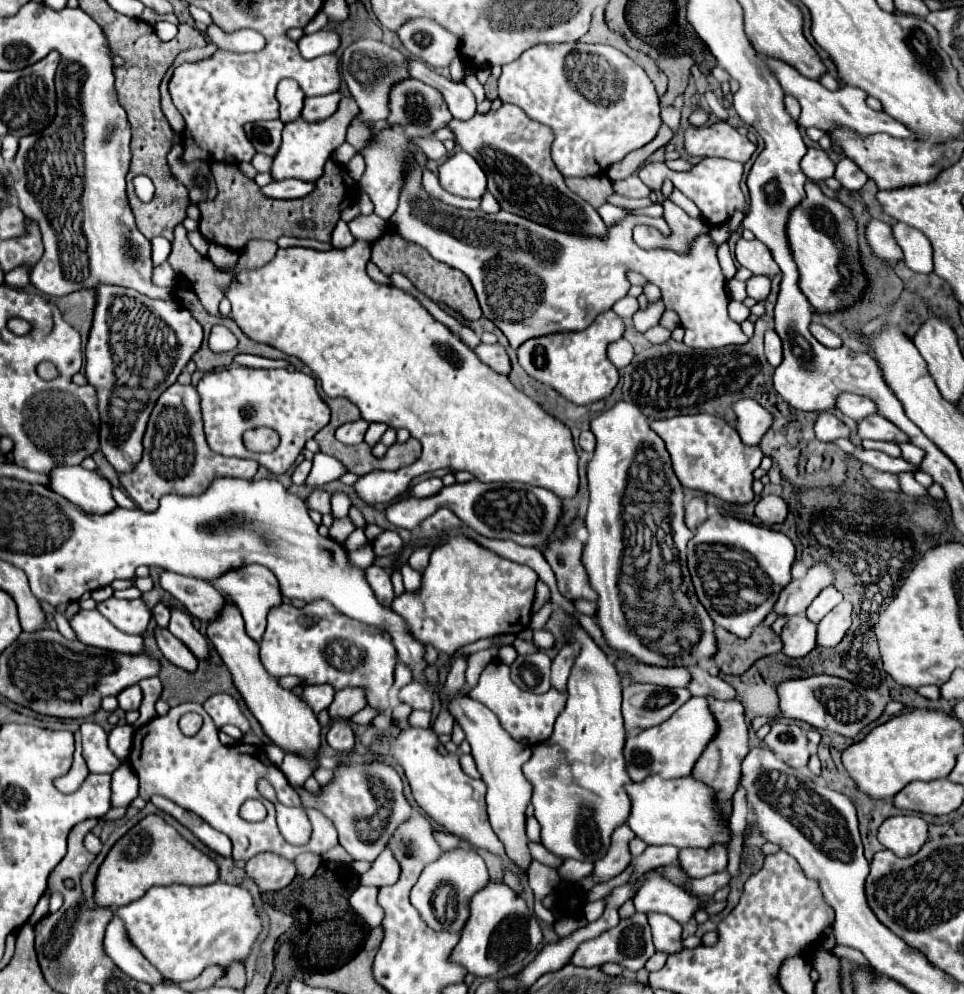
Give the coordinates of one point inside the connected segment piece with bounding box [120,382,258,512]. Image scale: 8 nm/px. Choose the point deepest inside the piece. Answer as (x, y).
(177, 459)

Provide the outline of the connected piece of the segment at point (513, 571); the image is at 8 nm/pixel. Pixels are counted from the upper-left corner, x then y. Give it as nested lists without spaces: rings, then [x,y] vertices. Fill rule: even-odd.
[[[452,536],[432,552],[420,590],[396,596],[392,608],[408,622],[410,632],[420,642],[432,644],[438,652],[452,656],[462,646],[480,638],[526,630],[536,582],[538,574],[532,568],[506,560],[468,536]]]

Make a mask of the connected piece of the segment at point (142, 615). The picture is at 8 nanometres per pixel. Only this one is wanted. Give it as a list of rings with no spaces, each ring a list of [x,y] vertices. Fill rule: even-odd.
[[[114,596],[98,602],[96,610],[126,634],[144,634],[152,618],[152,612],[142,600],[118,600]]]

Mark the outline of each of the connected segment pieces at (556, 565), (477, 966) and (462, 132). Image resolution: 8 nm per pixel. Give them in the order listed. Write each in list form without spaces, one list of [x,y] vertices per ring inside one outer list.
[[[574,536],[554,540],[544,550],[544,558],[556,574],[558,590],[568,598],[596,600],[596,592],[590,590],[586,570],[582,566],[582,542]]]
[[[490,880],[470,902],[470,918],[462,930],[460,942],[452,952],[452,962],[462,964],[470,974],[494,976],[512,970],[542,942],[542,930],[536,916],[530,914],[526,902],[506,884]]]
[[[502,104],[496,112],[474,114],[470,120],[450,120],[448,128],[454,132],[454,142],[466,150],[482,166],[488,178],[488,192],[498,200],[500,208],[524,216],[544,226],[574,232],[606,236],[606,224],[586,200],[574,194],[560,170],[554,166],[550,146],[554,134],[548,126],[528,118],[520,106]]]

